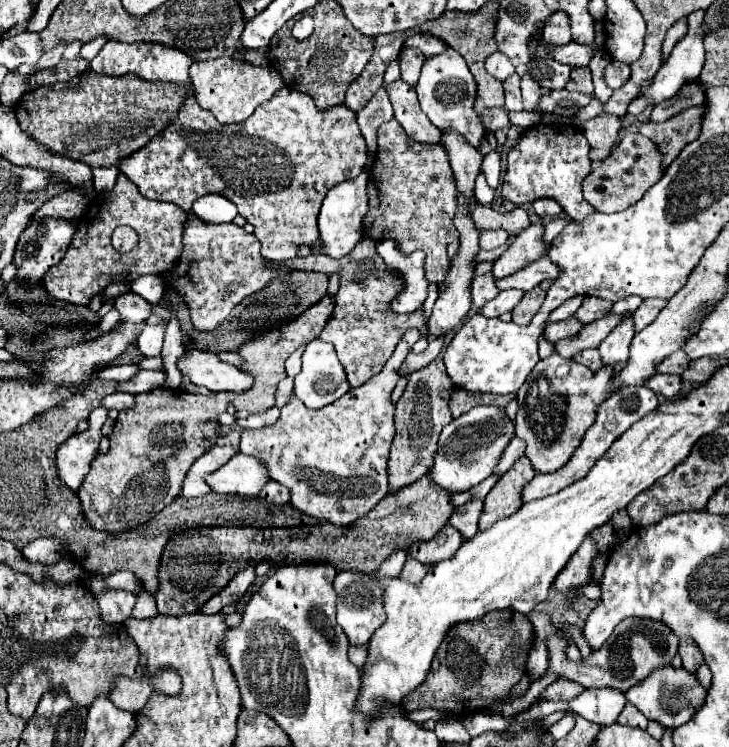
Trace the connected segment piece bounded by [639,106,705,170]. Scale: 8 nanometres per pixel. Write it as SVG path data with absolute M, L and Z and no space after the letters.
M705 106L689 108L683 110L681 114L669 118L667 122L655 124L655 122L645 122L639 128L639 134L647 136L653 140L657 150L663 156L663 170L671 164L671 160L699 136L701 130L701 120L703 120L703 110Z

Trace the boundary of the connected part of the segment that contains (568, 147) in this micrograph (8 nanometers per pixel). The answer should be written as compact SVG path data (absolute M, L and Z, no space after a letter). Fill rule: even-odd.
M553 122L553 124L535 124L527 128L519 142L509 150L507 154L507 172L501 184L501 194L503 198L511 200L515 206L523 206L527 202L533 202L537 198L553 198L573 220L583 220L587 214L593 214L591 206L587 206L583 194L581 194L581 182L583 178L591 172L591 160L589 160L589 146L587 138L583 138L583 130L575 124L563 124L563 122Z

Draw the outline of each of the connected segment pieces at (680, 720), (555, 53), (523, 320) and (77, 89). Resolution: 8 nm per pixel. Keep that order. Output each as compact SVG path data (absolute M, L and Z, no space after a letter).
M669 664L659 670L653 670L645 680L641 680L635 688L627 690L625 694L627 694L627 700L631 704L635 704L649 720L655 720L661 726L673 730L685 722L689 722L691 716L705 704L707 688L701 686L695 672L683 670L683 668L673 668Z
M569 42L569 46L551 48L551 58L563 62L567 66L589 66L589 60L595 56L591 46L583 46L577 42Z
M545 280L545 282L541 282L541 284L537 284L533 290L525 292L525 296L521 298L521 302L519 302L519 304L515 306L515 310L513 310L513 322L515 322L515 324L527 326L527 324L531 322L531 318L533 318L533 316L537 314L537 310L541 308L543 298L545 298L545 294L547 294L547 290L549 290L551 284L553 284L551 280Z
M85 72L67 82L57 82L47 88L41 86L23 94L15 102L13 110L17 114L21 130L25 130L37 144L45 146L49 152L85 162L91 168L119 168L121 160L143 148L175 118L187 92L189 88L169 86L163 82L143 82L139 78L105 78L101 74Z

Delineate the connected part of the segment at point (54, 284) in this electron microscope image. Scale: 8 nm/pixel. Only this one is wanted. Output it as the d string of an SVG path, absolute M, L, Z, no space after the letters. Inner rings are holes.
M119 174L113 190L101 192L89 202L63 260L59 262L59 266L51 266L51 270L47 270L43 288L57 300L87 306L89 300L97 292L105 290L111 282L131 284L139 276L161 274L177 262L183 250L181 238L185 218L185 210L171 202L159 202L141 196L137 186L129 178L125 174ZM123 224L131 226L137 232L139 242L133 250L121 254L111 246L111 234L117 226Z

